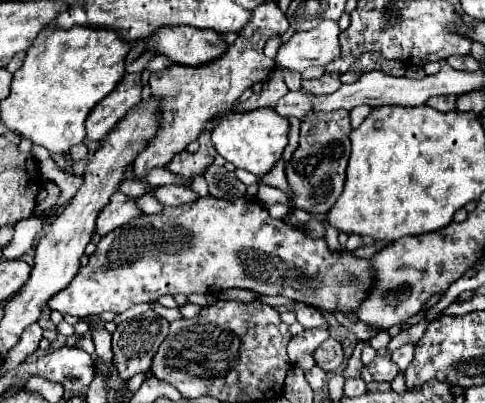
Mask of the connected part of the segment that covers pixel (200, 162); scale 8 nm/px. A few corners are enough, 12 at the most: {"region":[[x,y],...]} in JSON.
{"region":[[209,130],[201,134],[195,154],[183,150],[169,162],[169,170],[191,178],[203,174],[215,158]]}

